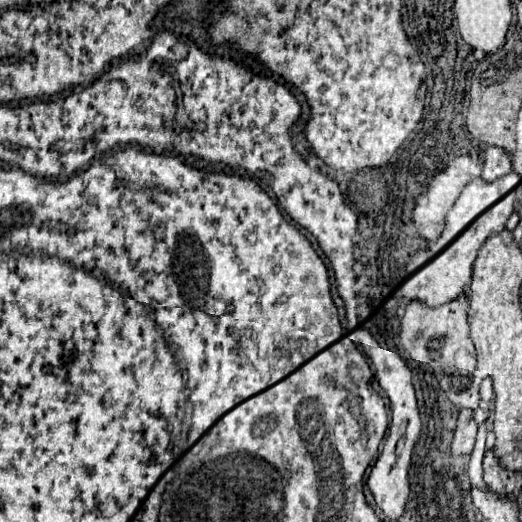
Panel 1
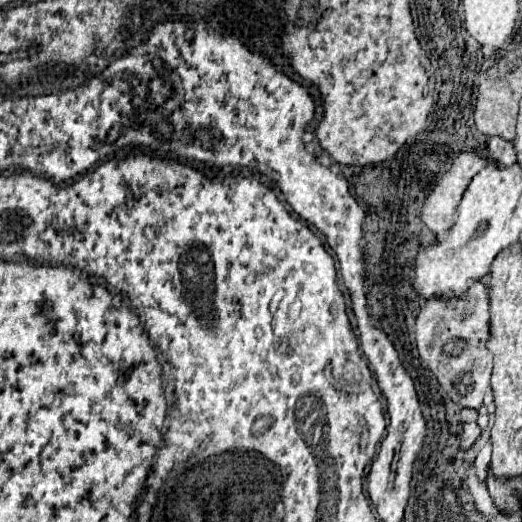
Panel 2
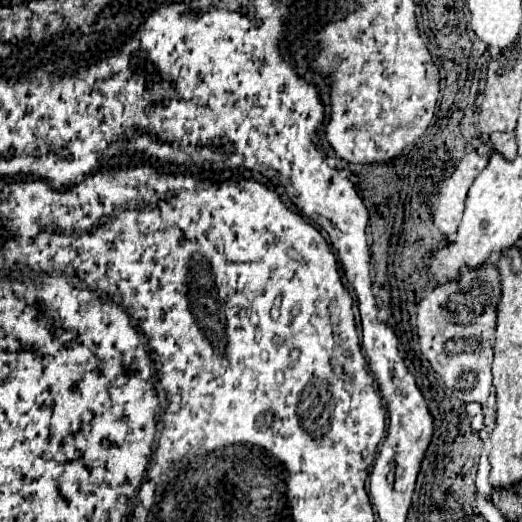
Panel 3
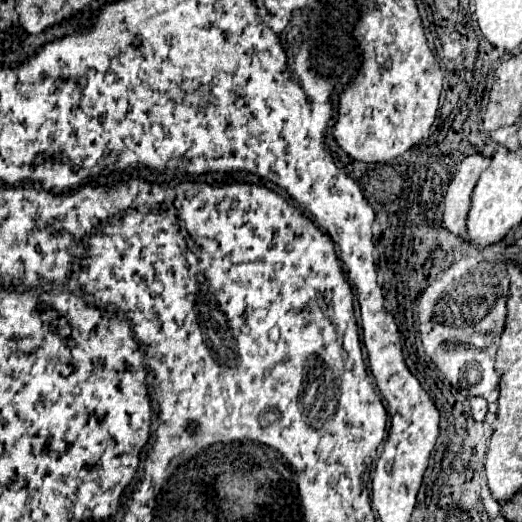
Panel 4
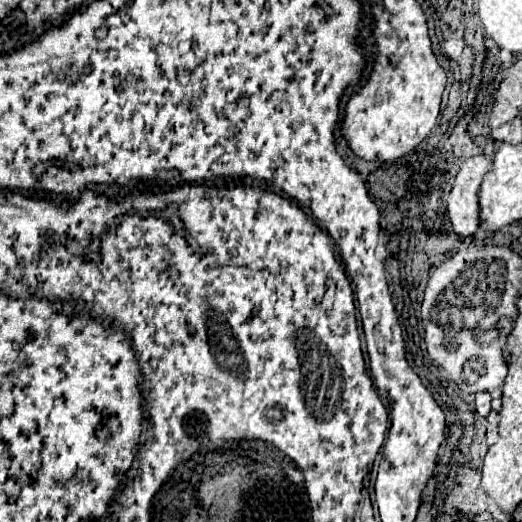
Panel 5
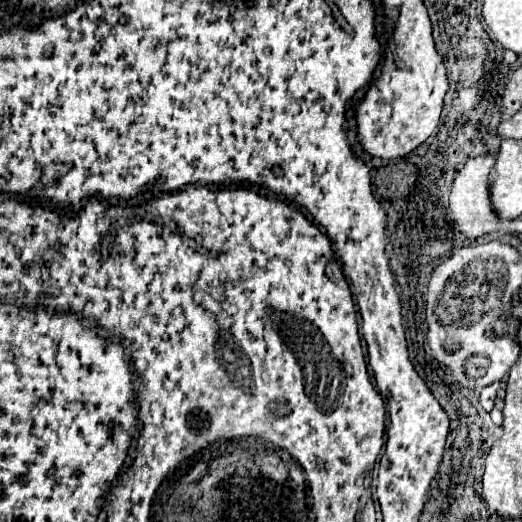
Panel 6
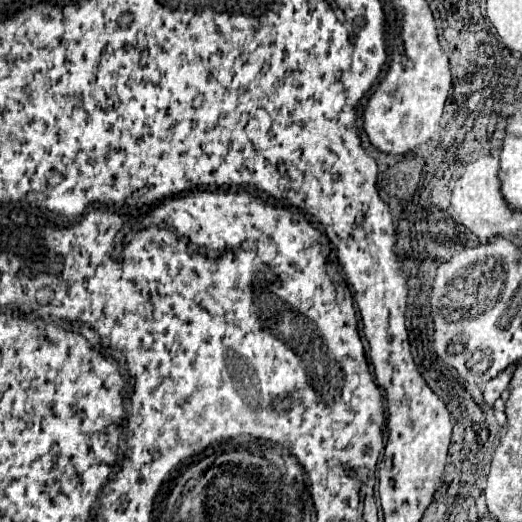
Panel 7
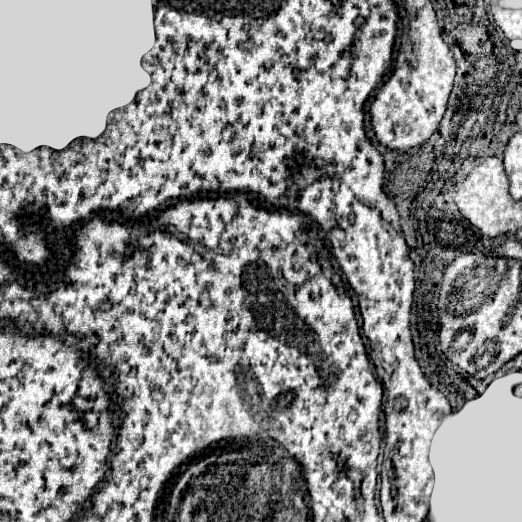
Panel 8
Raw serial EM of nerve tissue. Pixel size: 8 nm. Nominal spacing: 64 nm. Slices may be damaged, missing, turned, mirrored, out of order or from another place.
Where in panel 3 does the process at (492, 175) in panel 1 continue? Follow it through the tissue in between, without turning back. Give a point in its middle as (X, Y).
(505, 143)

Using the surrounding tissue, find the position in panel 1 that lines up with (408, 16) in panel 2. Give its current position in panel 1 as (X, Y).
(404, 19)

